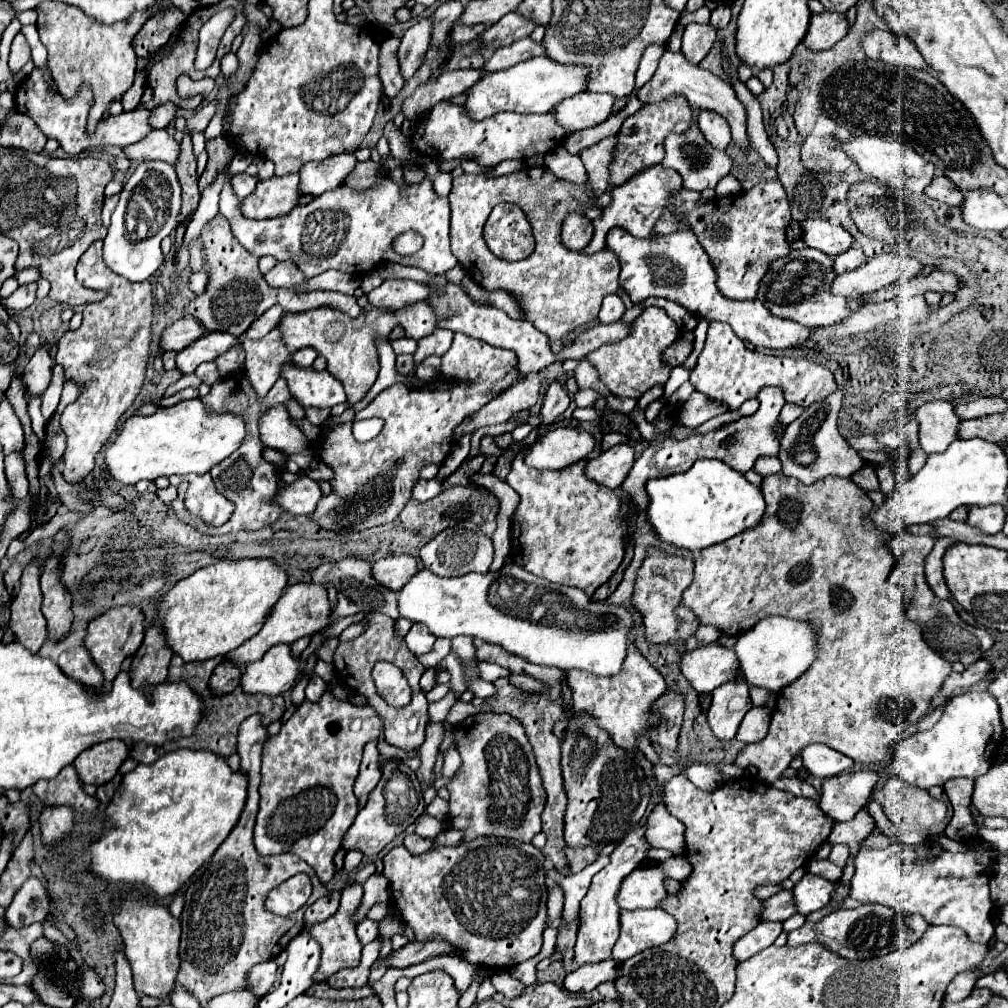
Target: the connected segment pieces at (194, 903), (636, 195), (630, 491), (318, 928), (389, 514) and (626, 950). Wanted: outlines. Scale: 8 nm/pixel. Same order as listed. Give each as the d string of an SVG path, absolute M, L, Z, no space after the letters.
M257 713L249 715L241 723L237 735L237 753L241 757L241 769L249 777L247 805L241 813L239 823L227 837L227 841L215 851L215 857L211 859L207 871L203 873L203 879L195 879L185 891L185 909L181 915L183 933L181 933L181 949L179 949L181 969L177 975L177 983L183 989L187 989L191 995L195 995L201 1005L207 1005L213 997L223 995L227 991L247 989L249 987L247 975L251 967L275 959L281 951L287 949L289 941L303 931L305 907L287 917L267 911L265 899L271 889L275 889L279 883L287 881L297 873L305 873L309 875L313 885L309 903L329 893L315 877L311 865L307 865L299 857L295 855L263 857L257 853L253 845L253 827L255 827L255 815L259 807L257 787L261 781L261 773L259 773L261 749L265 739L267 739L267 727L261 723L261 715Z
M657 165L655 169L645 169L643 173L637 173L631 181L623 183L621 187L613 187L611 195L613 201L603 209L603 217L593 221L595 225L595 237L591 239L591 245L585 247L585 253L595 253L597 249L605 247L605 235L613 227L623 227L629 231L633 237L651 237L657 225L657 219L663 215L665 209L671 207L671 197L679 193L683 187L679 173L675 169L665 169Z
M763 387L757 393L759 401L759 411L749 417L741 417L739 421L733 421L725 427L719 427L715 431L709 431L705 435L693 435L685 441L675 441L675 439L657 439L651 441L649 447L637 457L629 477L621 485L621 499L627 505L627 499L631 499L637 505L637 511L643 511L647 507L647 495L643 493L647 479L651 477L667 477L671 473L683 473L691 469L691 465L697 459L719 459L727 463L731 469L745 473L749 471L759 457L777 457L779 453L779 441L783 429L779 427L779 411L785 405L783 399L783 389L781 387Z
M349 883L349 885L345 885L345 887L343 887L343 895L341 895L341 905L339 905L337 913L335 913L333 917L329 917L327 921L323 921L323 923L315 923L315 925L305 927L305 931L307 931L309 935L313 935L315 940L321 945L321 963L319 963L317 973L315 973L315 983L323 983L323 981L325 981L327 977L331 977L331 973L335 973L337 969L359 965L363 945L361 945L359 939L357 939L355 923L351 921L351 915L353 915L353 911L357 909L361 897L363 897L363 885L361 885L361 883Z
M455 333L451 349L443 355L443 377L447 381L471 381L471 385L459 385L451 391L407 389L401 383L391 385L365 409L357 411L353 419L383 419L385 425L375 439L367 443L355 441L353 421L321 433L317 455L335 471L335 477L331 479L333 493L321 497L313 513L317 525L331 531L363 531L391 523L411 499L411 487L419 481L419 469L429 463L441 463L453 449L453 427L497 397L499 387L507 389L517 381L517 357L507 349Z
M637 909L621 913L621 933L613 947L613 959L625 961L633 955L667 943L677 931L677 921L665 909Z

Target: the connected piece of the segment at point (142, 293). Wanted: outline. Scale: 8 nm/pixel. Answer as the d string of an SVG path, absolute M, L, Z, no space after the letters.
M95 241L81 255L77 263L77 281L93 289L109 289L109 295L99 303L87 305L83 309L83 325L77 331L67 331L57 341L55 361L63 365L65 377L85 385L81 397L61 413L61 429L67 435L63 477L69 483L83 481L93 471L97 453L115 433L121 415L139 395L147 373L153 321L151 283L129 283L115 275L103 261L103 241Z

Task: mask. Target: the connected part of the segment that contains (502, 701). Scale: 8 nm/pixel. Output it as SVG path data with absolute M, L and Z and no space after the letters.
M497 679L493 685L495 685L497 691L495 691L493 697L487 697L485 703L491 705L491 709L495 713L509 713L509 715L517 717L519 721L523 721L525 733L527 733L529 743L533 747L537 767L539 767L539 773L541 773L541 779L543 779L543 789L547 793L547 803L545 803L545 809L543 809L543 831L547 833L547 845L543 847L543 855L551 859L551 863L557 871L567 875L567 861L563 857L563 849L565 849L563 813L565 813L565 805L567 805L567 795L565 795L565 789L563 789L563 777L561 777L561 765L559 765L559 761L561 761L559 739L551 733L553 723L559 721L561 715L563 715L563 707L553 703L553 699L545 697L545 695L529 697L529 695L521 693L519 689L511 687L511 683L507 679Z

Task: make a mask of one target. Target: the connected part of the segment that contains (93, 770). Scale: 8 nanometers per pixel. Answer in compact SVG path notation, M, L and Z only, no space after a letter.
M109 739L79 753L73 765L83 783L103 785L115 777L117 769L125 759L127 759L127 745L119 739Z

